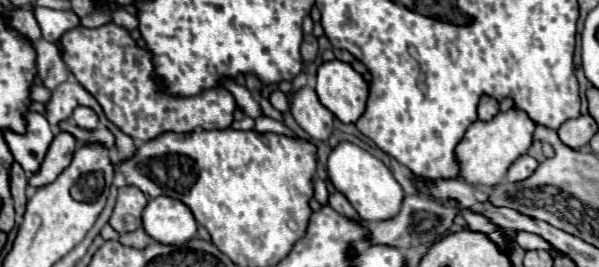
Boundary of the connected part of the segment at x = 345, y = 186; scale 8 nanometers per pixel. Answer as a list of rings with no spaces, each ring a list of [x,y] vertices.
[[[347,141],[339,143],[329,155],[327,171],[329,171],[329,179],[331,179],[333,187],[349,199],[349,203],[353,205],[353,209],[359,213],[359,217],[363,221],[377,223],[377,221],[393,219],[399,213],[401,203],[405,199],[403,187],[395,181],[391,171],[365,149],[353,145],[353,143],[347,143]]]

